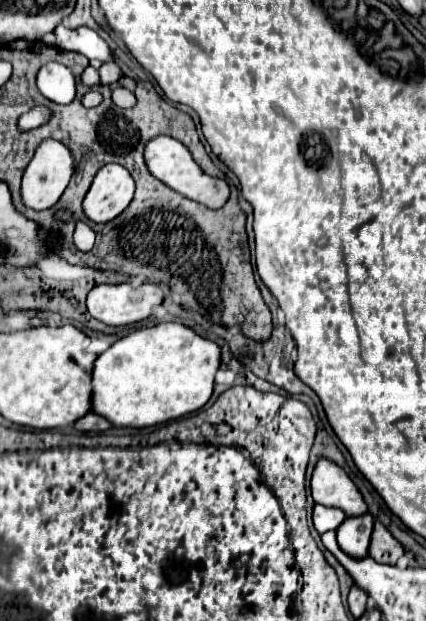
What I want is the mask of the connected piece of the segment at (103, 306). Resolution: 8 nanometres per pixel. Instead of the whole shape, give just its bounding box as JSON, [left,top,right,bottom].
[86,282,162,326]

